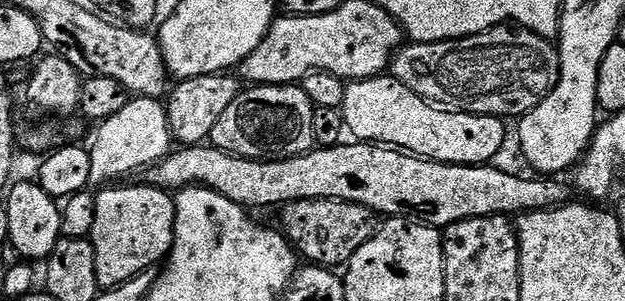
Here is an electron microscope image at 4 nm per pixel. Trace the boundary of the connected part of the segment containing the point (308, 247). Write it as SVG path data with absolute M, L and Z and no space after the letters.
M299 199L296 203L286 204L282 208L282 234L288 243L303 255L308 264L328 269L342 268L369 241L377 230L376 212L365 205L340 199Z

